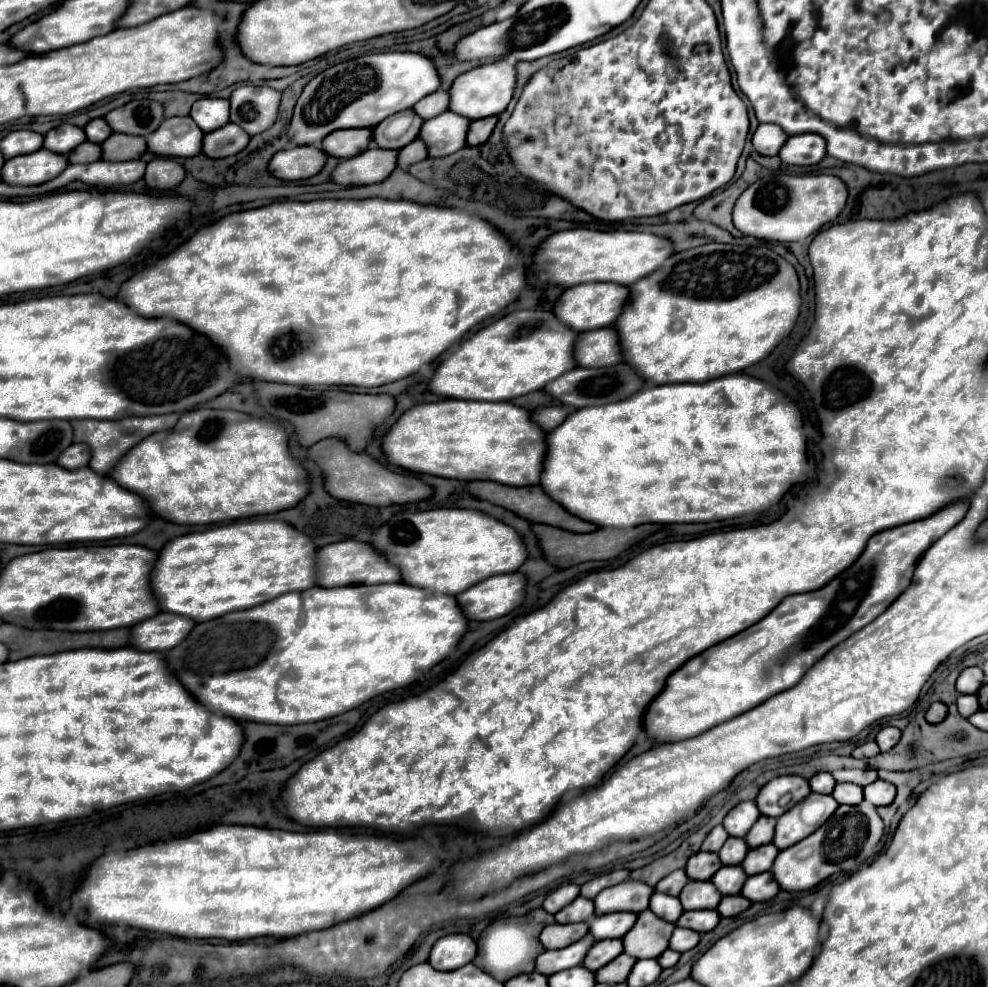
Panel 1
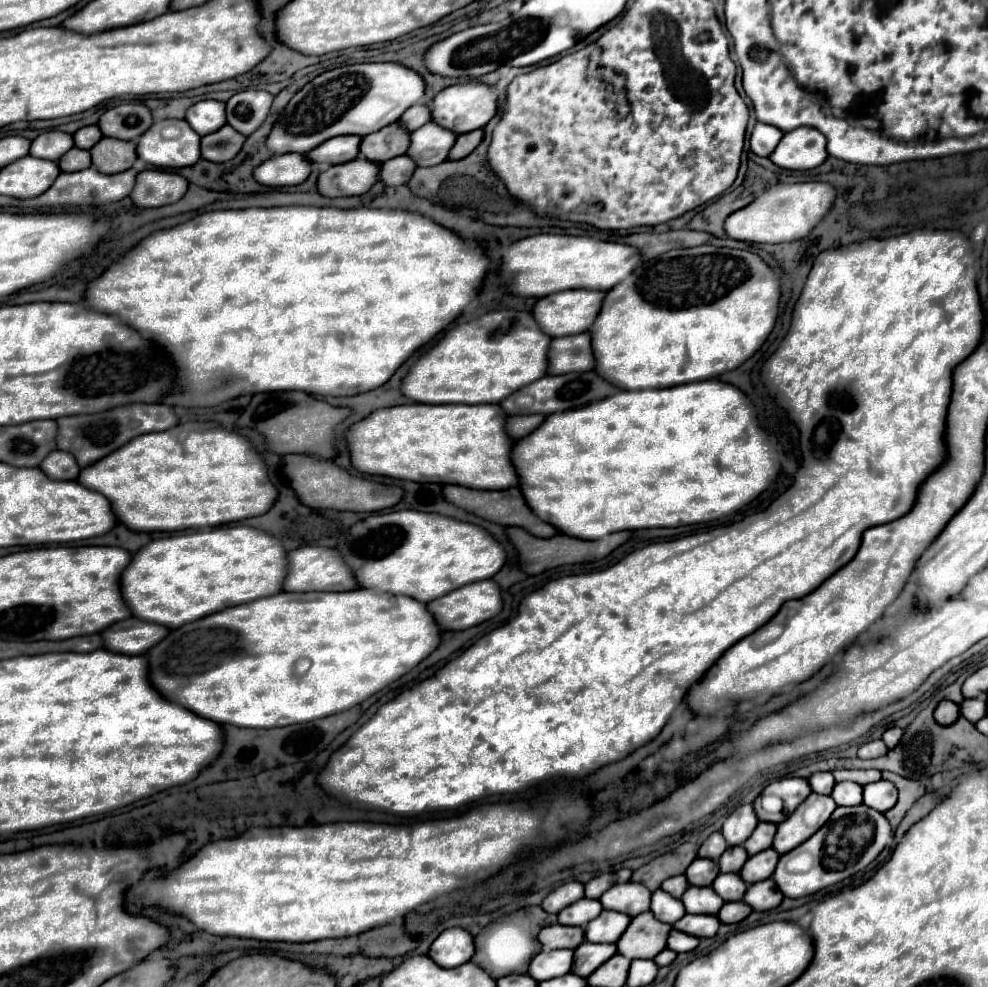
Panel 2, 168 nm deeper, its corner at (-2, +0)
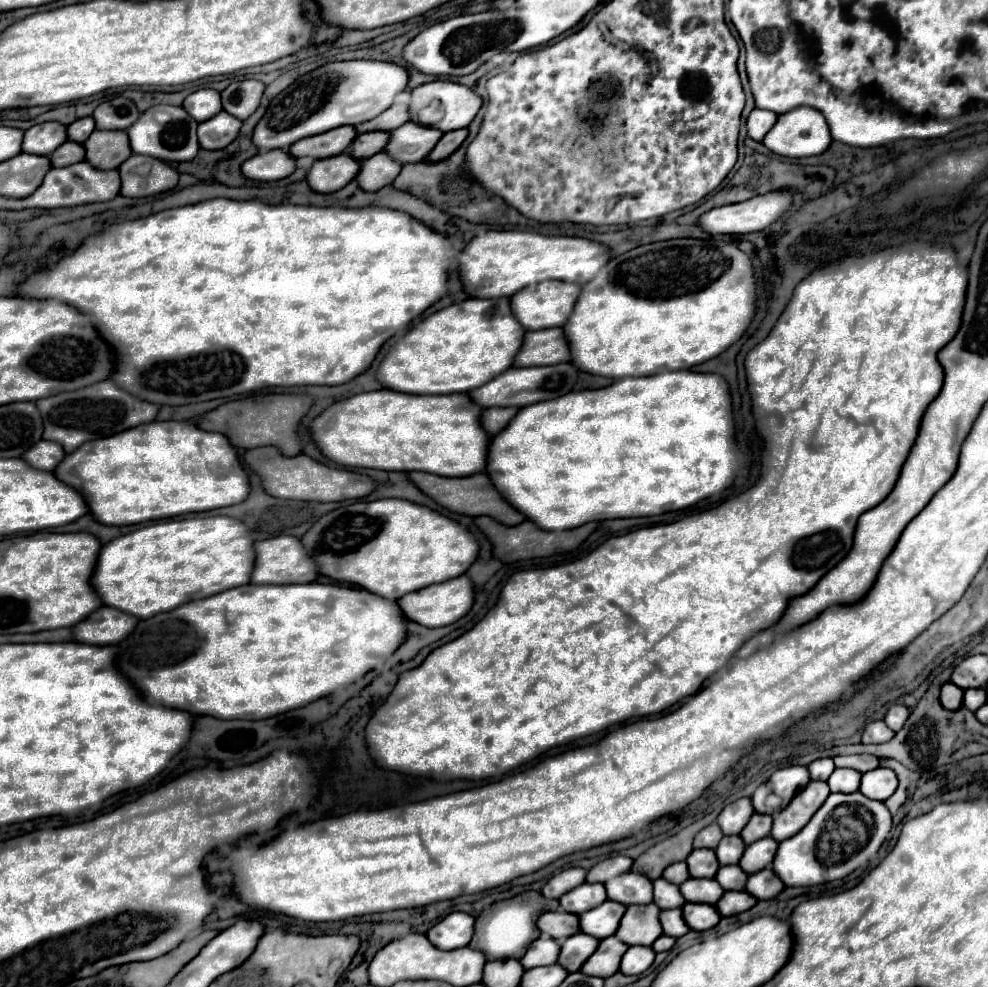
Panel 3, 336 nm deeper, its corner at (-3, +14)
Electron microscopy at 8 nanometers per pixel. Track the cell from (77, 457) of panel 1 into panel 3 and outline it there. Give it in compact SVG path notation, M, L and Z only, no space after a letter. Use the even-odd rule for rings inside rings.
M41 440L39 444L35 444L35 448L31 448L31 452L25 452L23 458L33 468L39 468L39 470L55 470L61 464L61 460L65 458L65 450L57 442Z

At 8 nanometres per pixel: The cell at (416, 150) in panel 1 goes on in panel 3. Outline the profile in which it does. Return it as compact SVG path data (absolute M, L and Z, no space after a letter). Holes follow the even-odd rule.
M379 152L367 160L361 160L361 170L357 174L359 186L367 192L379 190L387 184L391 184L395 180L395 176L399 176L403 164L397 162L391 154L387 152Z

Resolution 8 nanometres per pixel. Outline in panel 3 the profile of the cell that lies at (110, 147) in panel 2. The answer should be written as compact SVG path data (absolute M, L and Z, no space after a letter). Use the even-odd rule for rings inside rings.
M95 130L83 146L87 150L85 160L103 170L119 168L133 154L129 136L123 130Z

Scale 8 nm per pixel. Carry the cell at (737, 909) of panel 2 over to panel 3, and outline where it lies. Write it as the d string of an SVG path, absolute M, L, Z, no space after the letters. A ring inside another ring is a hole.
M725 892L723 898L719 900L719 904L715 904L715 908L719 910L721 916L733 916L733 914L753 908L755 904L757 904L757 900L747 892Z

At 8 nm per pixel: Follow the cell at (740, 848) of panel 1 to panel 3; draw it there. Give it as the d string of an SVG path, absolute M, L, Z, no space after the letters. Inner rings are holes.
M723 836L719 848L715 850L717 860L721 864L737 864L743 852L745 852L745 842L741 840L741 836Z

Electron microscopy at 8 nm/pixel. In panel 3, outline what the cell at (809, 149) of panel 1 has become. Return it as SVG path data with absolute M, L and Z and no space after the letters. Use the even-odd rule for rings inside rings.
M795 108L779 116L763 144L779 156L805 158L825 152L831 144L831 134L821 112L815 112L815 108Z

